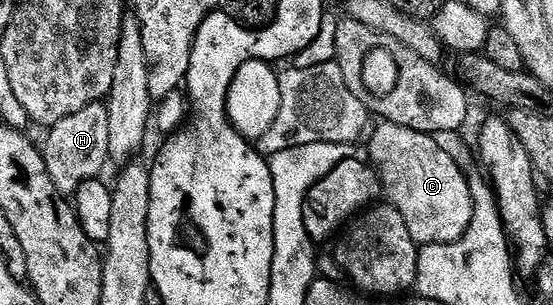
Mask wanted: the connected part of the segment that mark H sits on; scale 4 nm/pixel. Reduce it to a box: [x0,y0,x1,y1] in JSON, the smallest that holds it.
[42,102,109,196]

